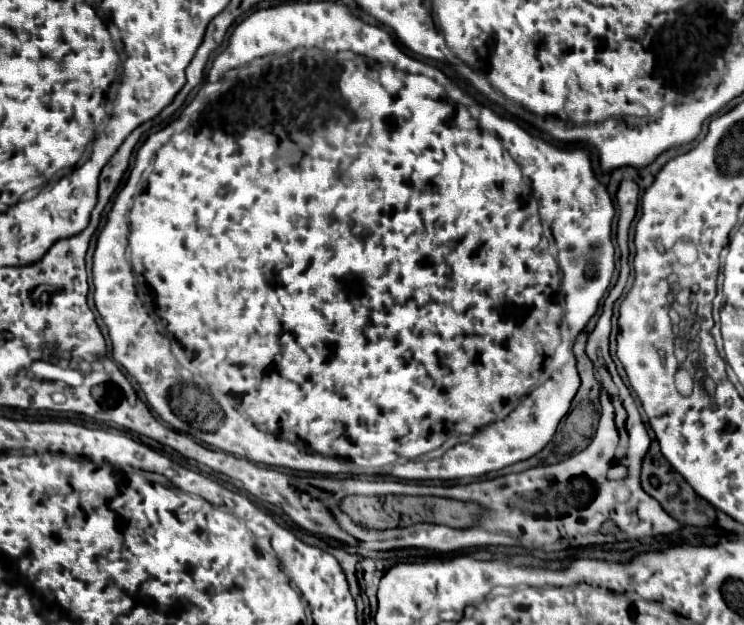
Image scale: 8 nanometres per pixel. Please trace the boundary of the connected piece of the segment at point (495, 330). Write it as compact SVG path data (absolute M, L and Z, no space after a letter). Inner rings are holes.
M292 1L292 3L282 3L282 5L276 5L276 7L268 7L268 9L258 9L258 11L256 11L256 13L252 13L252 15L250 15L250 17L246 17L246 19L244 19L244 21L242 21L242 23L240 23L240 25L238 25L238 27L236 27L236 29L234 29L234 31L232 31L232 35L230 35L230 39L228 39L228 47L226 47L226 49L224 49L224 51L222 51L222 53L220 53L220 55L218 55L218 57L216 57L216 59L214 59L214 63L212 63L212 67L211 67L211 69L210 69L210 71L209 71L209 72L208 72L208 75L207 75L207 77L206 77L206 80L205 80L205 81L204 81L204 82L203 82L203 84L202 84L202 86L201 86L201 87L200 87L200 90L199 90L199 91L198 91L198 93L197 93L197 95L196 95L196 96L195 96L195 98L194 98L194 101L192 101L192 103L190 103L190 105L188 105L188 107L186 107L186 109L183 109L183 110L182 110L182 121L190 121L190 117L198 117L198 125L186 125L186 129L184 129L184 131L176 131L176 129L174 129L174 125L170 125L170 127L166 127L166 129L164 129L164 131L162 131L162 133L156 133L156 135L154 135L154 137L152 137L152 135L150 135L150 136L149 136L149 137L148 137L148 138L147 138L147 139L146 139L146 141L144 141L144 143L143 143L143 144L142 144L142 147L140 147L140 148L139 148L139 149L138 149L138 150L137 150L137 153L136 153L136 163L134 163L134 169L131 169L131 171L130 171L130 175L129 175L129 177L128 177L128 179L127 179L127 181L126 181L126 182L125 182L125 184L124 184L124 186L123 186L123 188L122 188L122 189L121 189L121 191L120 191L120 192L119 192L119 193L118 193L118 195L117 195L117 198L115 198L115 201L114 201L114 204L113 204L113 207L112 207L112 211L110 211L110 213L108 213L108 225L104 225L104 229L102 229L102 231L100 231L100 235L98 235L98 241L96 241L96 251L94 251L94 267L92 267L92 277L94 277L94 287L96 287L96 291L94 291L94 301L96 301L96 309L98 309L98 313L100 313L100 315L102 315L102 319L104 319L104 323L106 323L106 327L108 327L108 329L110 329L110 339L112 339L112 357L114 357L114 361L118 361L118 363L120 363L120 365L122 365L122 367L124 367L124 369L126 369L126 371L128 371L128 373L130 373L130 375L132 375L132 377L134 377L134 379L136 379L136 381L138 381L138 383L140 383L140 387L142 387L142 391L144 391L144 395L146 395L146 399L148 399L148 403L150 403L150 405L152 405L152 409L154 409L154 411L156 411L156 413L158 413L158 415L160 415L160 417L162 417L162 419L164 419L164 421L166 421L166 423L168 423L168 425L170 425L170 427L172 427L172 429L176 429L176 431L180 431L180 433L186 433L186 435L190 435L190 437L194 437L194 439L196 439L196 441L200 441L200 443L208 443L208 445L214 445L214 447L218 447L218 449L222 449L222 451L226 451L226 453L232 453L232 455L238 455L238 457L244 457L244 459L250 459L250 461L254 461L254 463L258 463L258 465L265 465L265 464L264 464L264 463L266 463L266 467L272 467L272 466L268 466L268 465L274 465L274 467L286 467L286 469L296 469L296 471L310 471L310 473L324 473L324 475L341 475L341 474L342 474L342 475L348 475L348 476L387 476L387 475L391 475L391 476L392 476L392 477L396 477L396 478L399 478L399 479L408 479L408 481L414 481L414 479L418 479L418 481L420 481L420 479L442 479L442 481L448 481L448 479L462 479L462 477L470 477L470 478L474 478L474 479L477 479L477 478L480 478L480 477L482 477L482 476L483 476L483 475L484 475L484 473L490 473L490 471L498 471L498 469L502 469L502 467L508 467L508 465L512 465L512 463L518 463L518 461L524 461L524 459L530 459L530 457L532 457L532 455L536 455L536 453L538 453L538 451L540 451L540 449L542 449L542 447L544 447L544 445L546 445L546 443L548 443L548 441L550 441L550 439L552 439L552 437L554 437L554 433L556 433L556 427L558 427L558 423L560 423L560 419L562 419L562 417L564 417L564 415L566 415L566 413L568 413L568 409L570 409L570 403L572 403L572 399L574 399L574 395L576 395L576 391L578 391L578 387L580 387L580 377L578 377L578 370L577 370L577 371L576 371L576 367L564 367L564 366L565 366L565 365L566 365L566 364L569 364L569 362L576 362L576 358L575 358L575 356L574 356L574 354L573 354L573 350L572 350L572 349L573 349L573 344L574 344L574 342L575 342L575 340L576 340L576 338L573 338L573 337L576 337L576 335L577 335L577 336L578 336L578 333L580 333L580 331L582 331L582 329L584 329L584 325L586 325L586 323L588 323L588 321L590 321L590 317L592 317L592 315L594 315L594 313L596 313L596 311L598 311L598 303L600 303L600 299L602 299L602 297L604 297L604 293L606 293L606 289L608 289L608 283L610 283L610 279L612 279L612 273L614 273L614 245L612 245L612 239L610 239L610 231L612 231L612 217L614 217L614 205L612 205L612 199L610 199L610 195L608 195L608 191L606 191L606 187L604 187L604 185L602 185L602 183L598 183L598 179L596 179L596 177L594 177L594 171L592 171L592 165L590 165L590 155L588 155L588 151L586 151L586 149L572 149L572 151L570 151L570 149L558 149L558 147L554 147L554 145L550 145L550 143L546 143L546 141L542 141L542 139L538 139L538 137L532 137L532 135L528 135L528 133L526 133L526 131L524 131L524 129L522 129L522 127L518 127L518 125L516 125L516 123L514 123L514 121L510 121L510 119L504 119L504 117L500 117L500 115L496 115L496 113L494 113L494 111L490 111L490 109L488 109L488 107L486 107L486 106L484 106L484 105L483 105L483 104L480 104L480 103L478 103L478 102L476 102L476 100L475 100L475 99L474 99L474 98L473 98L473 97L471 97L471 96L470 96L470 95L469 95L469 94L468 94L468 93L466 93L466 92L465 92L465 91L462 91L462 89L461 89L461 88L460 88L460 87L459 87L459 86L458 86L458 85L457 85L457 84L456 84L456 83L455 83L455 82L454 82L454 81L453 81L453 80L452 80L452 79L450 79L450 78L449 78L449 77L447 77L447 76L446 76L446 75L445 75L445 74L444 74L444 73L442 73L442 72L441 72L441 71L440 71L440 70L439 70L439 69L436 69L436 67L432 67L432 65L428 65L428 63L422 63L422 61L416 61L416 59L412 59L412 57L408 57L408 55L406 55L406 53L402 53L402 49L400 49L400 47L398 47L398 45L396 45L396 43L394 43L394 41L392 41L392 37L390 37L390 35L388 35L388 33L386 33L386 31L384 31L384 29L380 29L380 27L376 27L376 25L370 25L370 23L364 23L364 21L362 21L362 19L358 19L358 17L354 17L354 15L352 15L352 13L350 13L350 9L348 9L348 7L346 7L346 5L338 5L338 3L332 3L332 1ZM356 57L370 57L370 59L376 59L376 61L378 61L378 63L380 63L380 65L368 65L368 71L358 71L358 73L356 73L356 79L342 79L342 69L338 69L338 59L340 59L340 61L344 61L344 59L356 59ZM292 83L296 83L296 91L292 91L292 89L290 89L290 87L292 87ZM428 149L434 149L434 151L436 151L436 153L434 153L434 163L432 163L432 153L428 153ZM534 197L536 197L536 198L537 198L537 200L538 200L538 202L539 202L539 212L540 212L540 213L548 213L548 221L550 221L550 229L552 229L552 235L554 235L554 241L556 241L556 247L558 247L558 263L556 263L556 259L554 259L554 257L552 257L552 255L550 255L550 253L548 253L548 239L546 239L546 237L544 237L544 235L542 235L542 225L540 225L540 217L538 217L538 203L536 203L536 199L534 199ZM540 371L544 371L544 380L543 380L543 381L538 381L538 377L540 377ZM226 397L228 397L228 401L230 401L230 405L234 405L234 409L242 409L242 417L248 417L248 421L252 421L252 423L254 423L254 425L260 425L260 427L262 427L262 429L266 429L266 433L262 433L262 437L258 437L258 441L250 441L250 437L246 437L246 429L230 429L230 433L226 433L226 425L222 425L222 423L220 423L220 425L218 425L218 427L216 427L216 411L214 411L214 409L216 409L216 402L217 402L217 403L218 403L218 404L219 404L219 405L220 405L220 407L221 407L221 409L222 409L222 405L224 405L224 401L226 401ZM514 399L518 399L518 403L520 403L520 405L518 405L518 407L516 407L516 409L514 409L514 411L512 411L512 413L510 413L510 415L506 415L506 417L504 417L504 419L498 419L498 417L496 417L496 415L498 415L498 413L500 413L500 409L502 409L502 407L504 407L504 403L508 403L508 401L512 401L512 403L514 403ZM448 437L456 437L456 438L457 438L457 440L458 440L458 443L457 443L457 444L456 444L456 445L458 445L458 444L460 444L460 449L451 449L451 448L450 448L450 449L448 449L448 450L446 450L446 451L445 451L445 452L446 452L446 453L445 453L445 452L444 452L444 453L443 453L443 454L442 454L442 455L441 455L441 456L438 456L438 453L436 453L436 452L437 452L437 451L436 451L436 450L437 450L437 448L439 448L439 447L440 447L440 445L442 445L442 443L444 443L444 441L446 441L446 440L447 440L447 439L448 439Z

